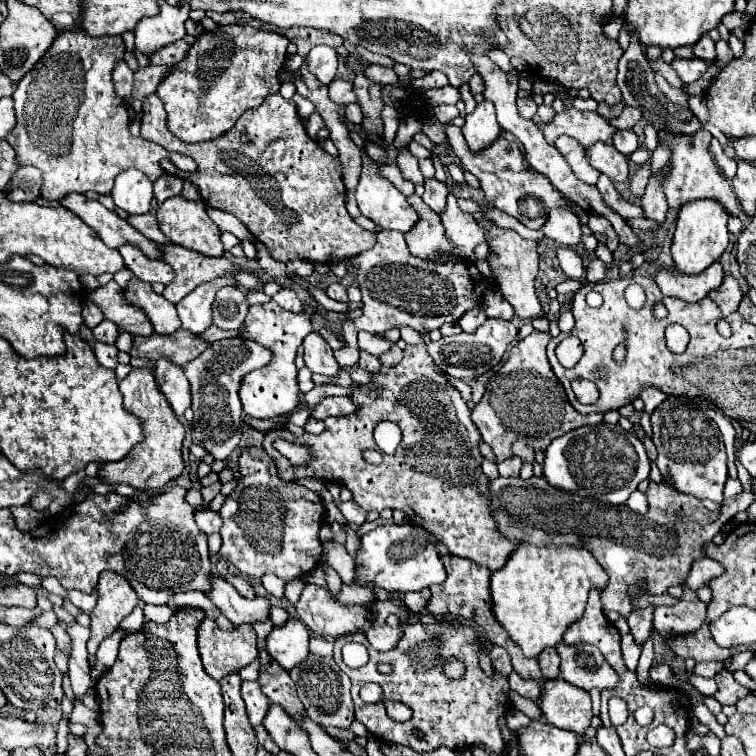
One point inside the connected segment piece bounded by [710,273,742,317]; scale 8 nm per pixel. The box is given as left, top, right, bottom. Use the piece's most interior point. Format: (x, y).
(728, 295)

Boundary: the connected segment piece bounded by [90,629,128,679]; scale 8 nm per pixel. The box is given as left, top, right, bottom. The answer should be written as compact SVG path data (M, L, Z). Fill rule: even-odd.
M118 629L118 631L114 631L114 633L100 645L100 649L98 649L98 653L96 653L96 659L94 659L94 665L92 665L92 669L90 669L92 679L100 679L100 677L104 675L104 671L112 667L112 663L116 661L118 645L120 645L122 637L126 637L126 635L128 635L128 631Z

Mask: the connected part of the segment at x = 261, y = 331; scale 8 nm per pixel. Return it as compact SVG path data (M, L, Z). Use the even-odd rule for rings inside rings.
M310 295L308 301L304 301L302 313L292 313L286 309L280 309L276 301L268 301L264 305L252 305L248 311L248 317L244 321L244 331L240 339L252 339L260 345L266 345L266 349L272 351L270 365L256 369L252 373L244 375L244 381L240 381L240 401L246 415L256 419L274 419L282 413L294 411L300 399L298 381L296 381L296 351L302 345L302 339L312 331L312 319L316 313L316 299Z

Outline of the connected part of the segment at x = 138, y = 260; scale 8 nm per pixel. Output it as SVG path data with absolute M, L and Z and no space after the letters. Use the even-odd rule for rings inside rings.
M122 245L118 251L120 251L126 267L140 281L162 283L162 285L170 285L172 283L174 273L172 273L172 267L166 261L152 261L138 247L132 247L132 245Z

